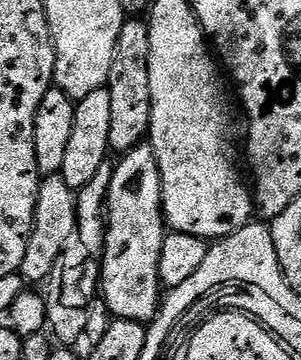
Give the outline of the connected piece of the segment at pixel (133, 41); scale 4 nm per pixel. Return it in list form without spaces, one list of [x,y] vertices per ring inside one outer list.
[[[125,20],[106,87],[110,91],[110,146],[117,154],[123,155],[141,144],[152,128],[150,31],[147,20]]]

